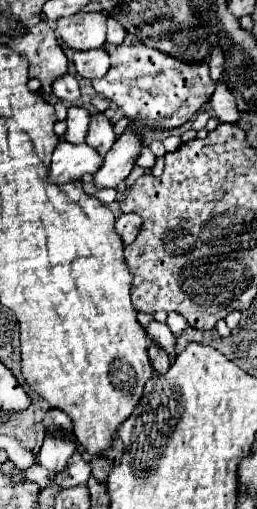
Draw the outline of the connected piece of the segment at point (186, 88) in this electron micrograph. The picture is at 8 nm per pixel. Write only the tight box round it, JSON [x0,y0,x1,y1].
[92,35,216,129]

